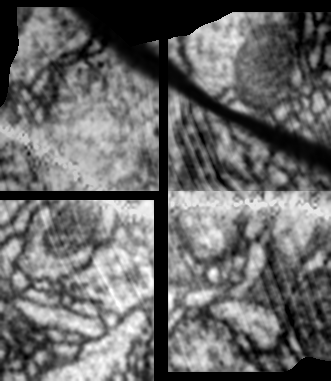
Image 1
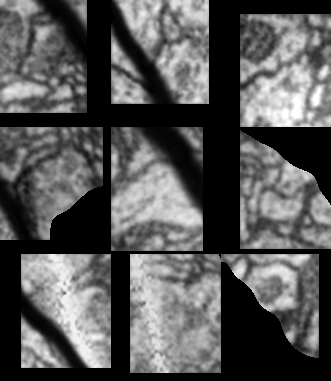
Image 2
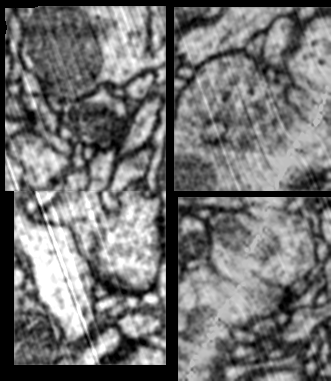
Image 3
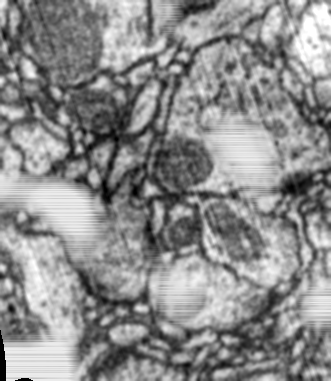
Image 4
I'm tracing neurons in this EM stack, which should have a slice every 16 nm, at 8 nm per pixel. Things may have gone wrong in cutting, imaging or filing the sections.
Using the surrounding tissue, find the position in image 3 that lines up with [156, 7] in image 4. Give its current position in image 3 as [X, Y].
[157, 21]

